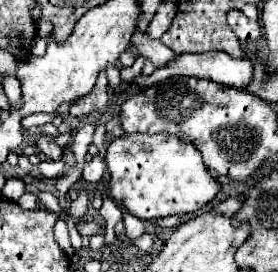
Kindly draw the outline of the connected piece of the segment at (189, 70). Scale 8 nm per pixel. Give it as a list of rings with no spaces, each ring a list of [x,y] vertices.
[[[203,52],[203,54],[183,54],[177,56],[171,64],[165,64],[163,68],[157,68],[151,76],[135,76],[133,86],[137,90],[143,90],[145,86],[151,86],[155,82],[163,82],[171,76],[195,76],[195,78],[207,78],[215,80],[223,86],[231,88],[245,88],[251,82],[253,66],[249,60],[231,58],[225,52]]]

